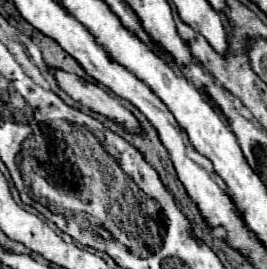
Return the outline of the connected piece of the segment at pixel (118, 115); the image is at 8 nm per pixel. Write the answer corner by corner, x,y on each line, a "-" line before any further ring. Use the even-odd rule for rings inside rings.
54,69
54,77
56,83
62,91
66,91
74,101
82,103
84,107
102,113
114,121
118,121
120,125
124,125
128,131
140,131
136,117
120,103
120,99
114,99
112,95
108,95
102,87
98,87
96,83
90,83
74,73
62,71
62,69

